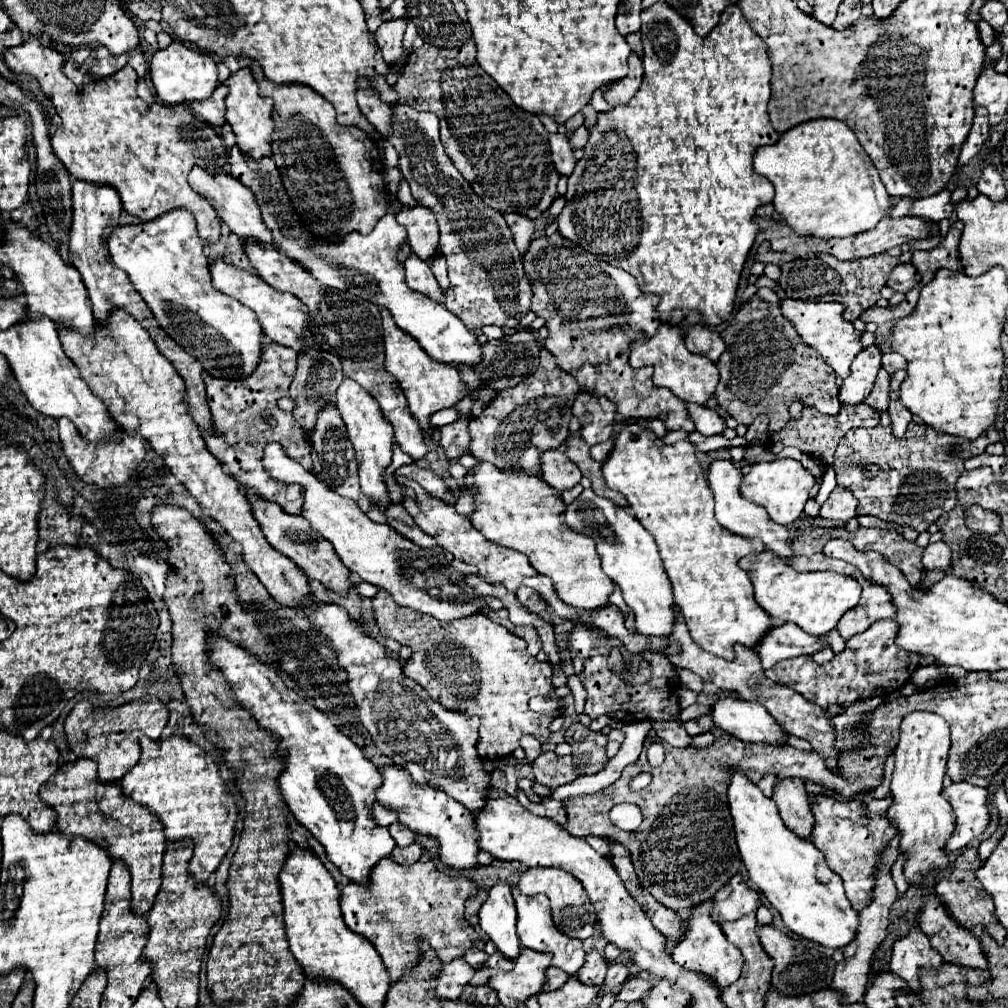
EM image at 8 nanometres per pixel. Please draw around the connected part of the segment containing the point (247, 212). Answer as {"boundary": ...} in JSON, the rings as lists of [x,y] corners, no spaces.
{"boundary":[[[193,167],[193,171],[189,173],[189,185],[193,187],[193,191],[203,195],[215,207],[219,217],[231,227],[231,231],[239,239],[243,239],[243,241],[251,239],[257,243],[273,243],[273,235],[261,219],[261,209],[259,209],[259,203],[255,203],[253,191],[247,189],[245,185],[241,185],[239,179],[235,179],[231,175],[211,175],[211,173],[203,171],[201,167]]]}

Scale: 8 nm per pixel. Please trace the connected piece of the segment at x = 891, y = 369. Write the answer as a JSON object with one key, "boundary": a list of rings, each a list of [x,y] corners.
{"boundary":[[[885,351],[885,353],[883,353],[883,369],[885,369],[889,375],[893,375],[895,371],[905,369],[905,367],[907,367],[907,363],[905,363],[905,359],[903,359],[899,353],[895,353],[895,351]]]}

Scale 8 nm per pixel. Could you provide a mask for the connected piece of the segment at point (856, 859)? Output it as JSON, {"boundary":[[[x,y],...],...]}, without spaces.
{"boundary":[[[859,793],[851,801],[823,799],[821,803],[811,807],[815,815],[811,841],[825,855],[827,865],[841,875],[847,899],[851,901],[855,911],[861,911],[861,907],[871,901],[871,891],[875,889],[875,859],[879,859],[879,851],[883,851],[883,847],[887,847],[887,843],[895,837],[895,827],[887,821],[885,815],[889,805],[891,797],[871,799],[871,793]]]}

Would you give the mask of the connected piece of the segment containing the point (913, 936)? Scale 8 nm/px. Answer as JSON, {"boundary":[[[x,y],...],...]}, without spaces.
{"boundary":[[[913,929],[905,939],[895,941],[891,971],[905,979],[913,993],[921,993],[919,969],[939,969],[943,965],[943,957],[931,947],[927,935],[919,929]]]}

